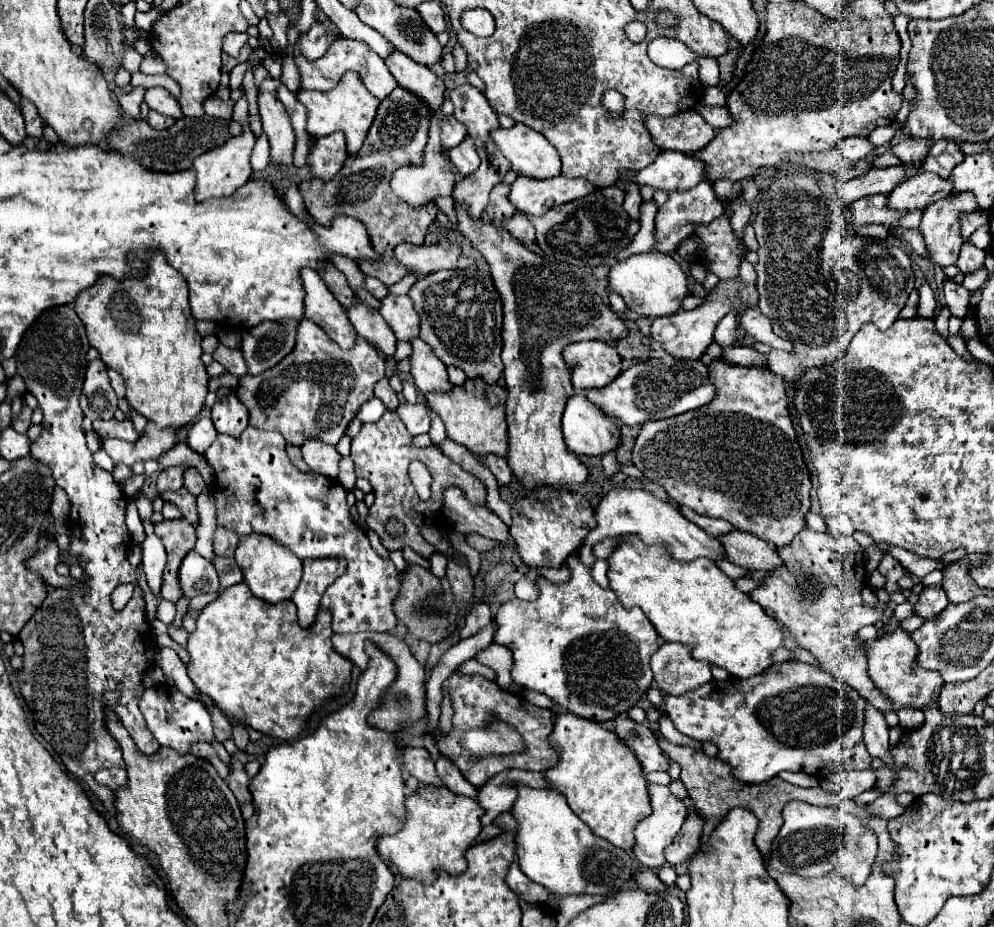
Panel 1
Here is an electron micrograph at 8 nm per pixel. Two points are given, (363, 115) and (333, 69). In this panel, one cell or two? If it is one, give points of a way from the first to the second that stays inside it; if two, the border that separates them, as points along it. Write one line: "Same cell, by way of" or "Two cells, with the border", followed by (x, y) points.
Two cells, with the border (325, 92), (326, 90), (334, 89), (334, 86), (338, 85), (340, 78), (347, 71), (356, 71), (361, 76), (365, 87), (374, 96)

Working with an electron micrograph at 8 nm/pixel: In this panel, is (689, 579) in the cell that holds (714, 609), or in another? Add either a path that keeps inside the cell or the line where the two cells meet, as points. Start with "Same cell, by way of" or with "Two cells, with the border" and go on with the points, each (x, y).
Same cell, by way of (715, 605), (700, 589)

